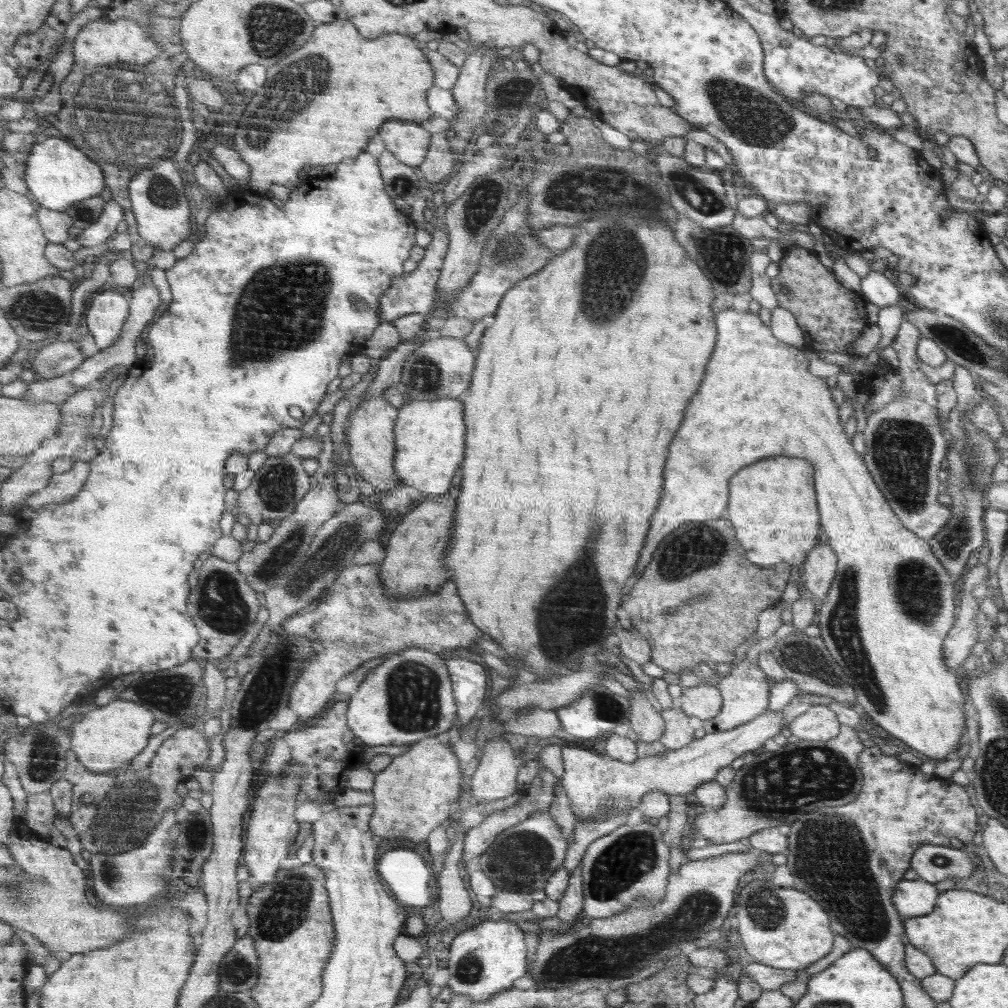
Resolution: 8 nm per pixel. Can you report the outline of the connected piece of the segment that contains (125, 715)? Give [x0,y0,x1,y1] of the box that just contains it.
[72,699,155,773]

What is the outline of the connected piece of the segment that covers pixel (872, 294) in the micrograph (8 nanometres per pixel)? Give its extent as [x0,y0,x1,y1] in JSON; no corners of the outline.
[860,271,902,309]

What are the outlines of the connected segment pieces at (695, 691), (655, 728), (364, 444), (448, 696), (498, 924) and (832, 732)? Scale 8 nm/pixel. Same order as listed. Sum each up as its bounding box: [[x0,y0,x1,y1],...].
[[677,683,722,721],[630,690,664,744],[346,396,403,492],[348,648,456,745],[446,919,526,1002],[788,704,842,740]]

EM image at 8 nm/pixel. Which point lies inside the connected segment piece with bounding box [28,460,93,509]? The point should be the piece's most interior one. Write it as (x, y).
(64, 487)

